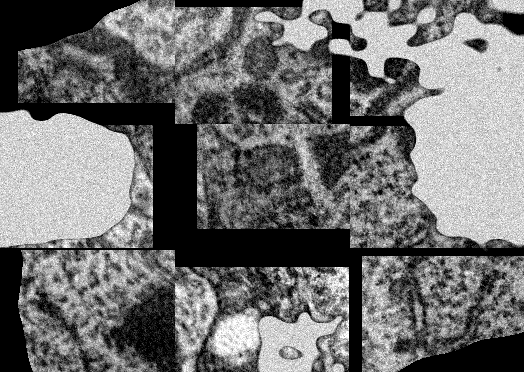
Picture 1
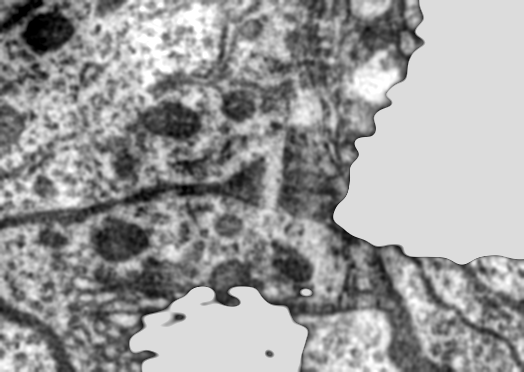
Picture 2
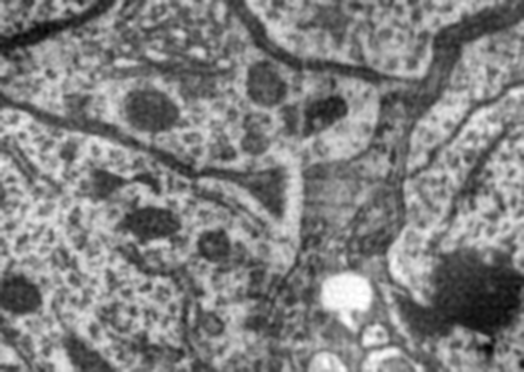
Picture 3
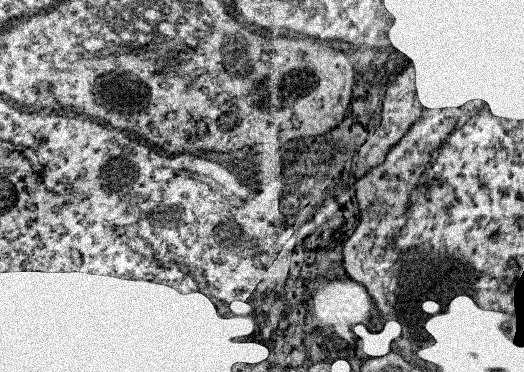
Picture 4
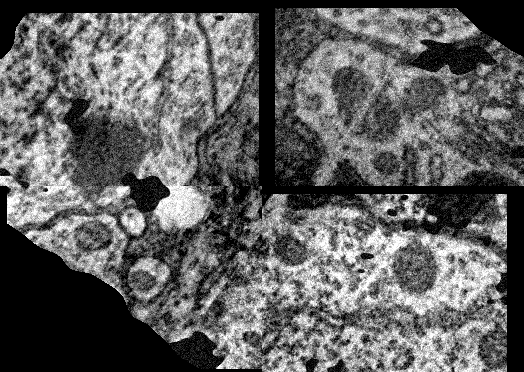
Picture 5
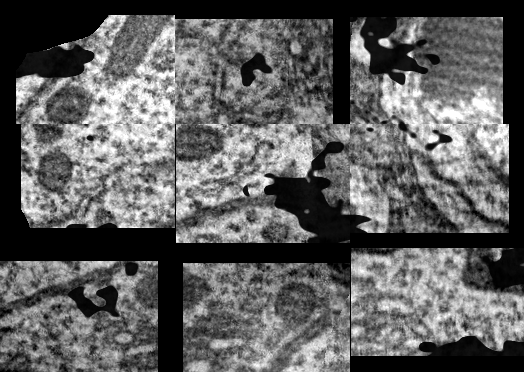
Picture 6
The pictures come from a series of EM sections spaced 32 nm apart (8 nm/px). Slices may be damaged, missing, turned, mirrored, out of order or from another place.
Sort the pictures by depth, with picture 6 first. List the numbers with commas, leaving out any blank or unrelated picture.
6, 2, 3, 4, 5, 1

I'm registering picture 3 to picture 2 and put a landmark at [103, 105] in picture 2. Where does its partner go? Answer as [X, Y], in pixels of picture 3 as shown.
[79, 228]

